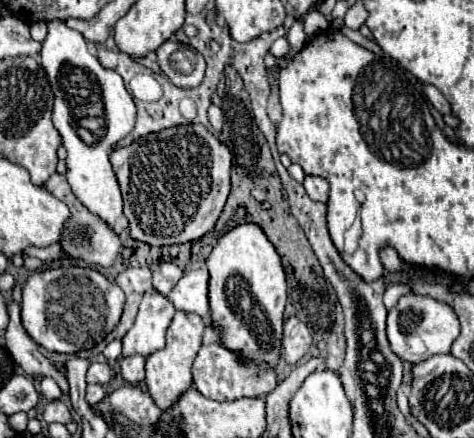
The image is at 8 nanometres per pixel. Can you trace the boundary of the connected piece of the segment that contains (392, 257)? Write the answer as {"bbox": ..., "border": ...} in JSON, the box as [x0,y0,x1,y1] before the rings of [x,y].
{"bbox":[380,246,402,272],"border":[[[384,246],[384,248],[380,250],[380,260],[382,260],[382,264],[384,264],[384,268],[386,268],[388,272],[398,272],[400,266],[402,266],[402,260],[400,260],[398,252],[396,252],[392,246]]]}

